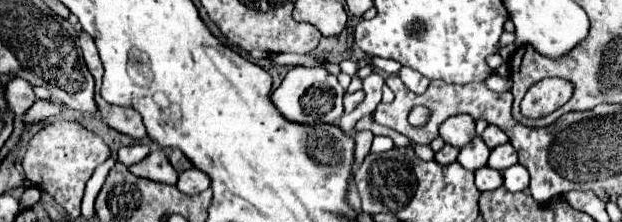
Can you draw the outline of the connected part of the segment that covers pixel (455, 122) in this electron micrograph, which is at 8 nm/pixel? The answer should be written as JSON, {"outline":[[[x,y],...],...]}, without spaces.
{"outline":[[[454,115],[440,125],[440,137],[454,147],[464,147],[474,133],[474,119],[470,115]]]}

